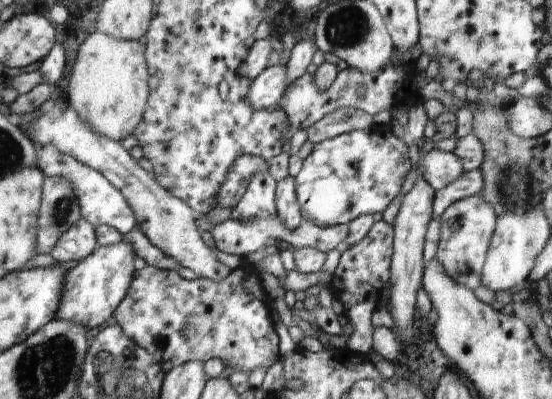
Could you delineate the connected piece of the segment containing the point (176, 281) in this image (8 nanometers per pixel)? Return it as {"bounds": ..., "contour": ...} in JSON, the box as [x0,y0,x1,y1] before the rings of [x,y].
{"bounds":[112,261,284,374],"contour":[[[249,261],[229,272],[221,281],[214,282],[207,278],[185,281],[172,270],[161,271],[156,266],[145,264],[135,271],[131,287],[112,315],[122,332],[138,346],[147,350],[161,365],[169,361],[178,366],[187,362],[205,363],[213,357],[219,357],[225,367],[233,371],[250,374],[254,369],[269,369],[280,358],[280,342],[284,337],[280,328],[274,327],[269,309],[268,296],[260,282],[260,274],[252,268]]]}

